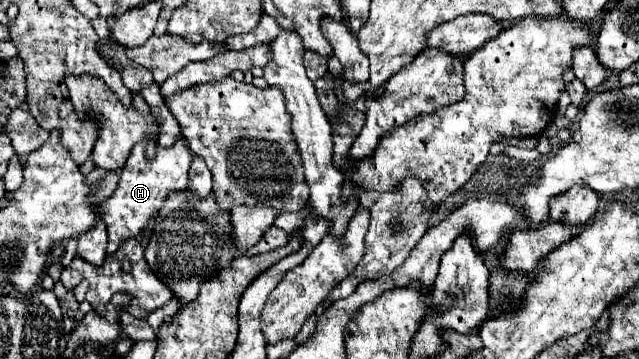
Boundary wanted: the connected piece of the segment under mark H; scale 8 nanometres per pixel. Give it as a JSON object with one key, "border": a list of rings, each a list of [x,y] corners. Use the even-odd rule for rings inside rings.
{"border":[[[150,136],[144,138],[144,142],[138,142],[132,148],[132,152],[128,156],[128,162],[122,168],[122,176],[120,176],[116,192],[96,206],[96,212],[100,214],[100,218],[96,220],[96,224],[90,230],[86,230],[84,234],[78,236],[76,254],[80,258],[84,258],[92,264],[104,262],[106,252],[108,254],[116,252],[118,246],[124,240],[136,236],[142,228],[146,228],[148,220],[158,214],[158,208],[162,206],[162,200],[172,190],[178,192],[178,190],[188,188],[188,168],[190,168],[190,162],[192,162],[192,152],[190,152],[190,146],[188,146],[186,138],[178,136],[176,142],[170,148],[158,148],[154,158],[146,156],[146,152],[144,152],[146,142],[150,142]],[[102,220],[106,222],[106,226],[104,226]],[[106,244],[108,244],[108,248],[106,248]]]}

